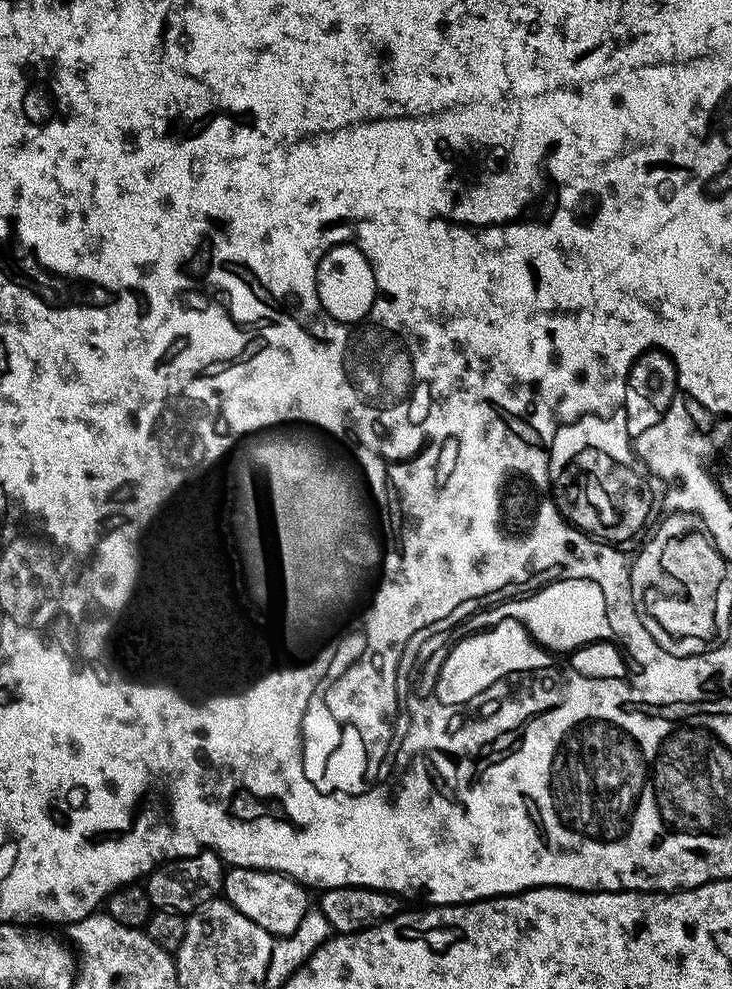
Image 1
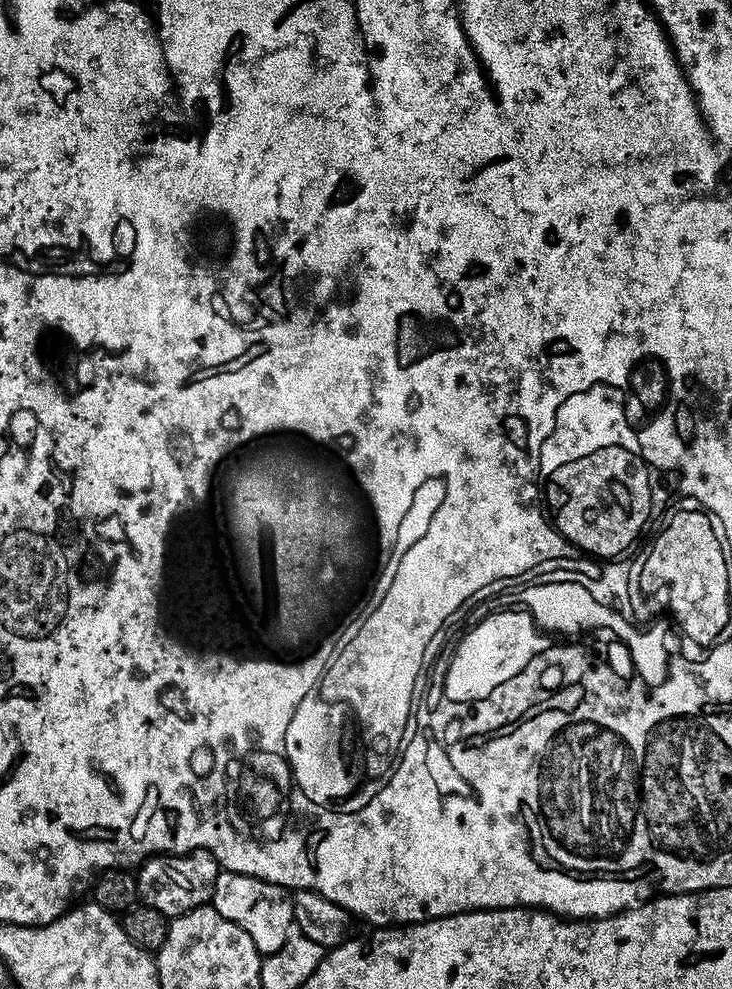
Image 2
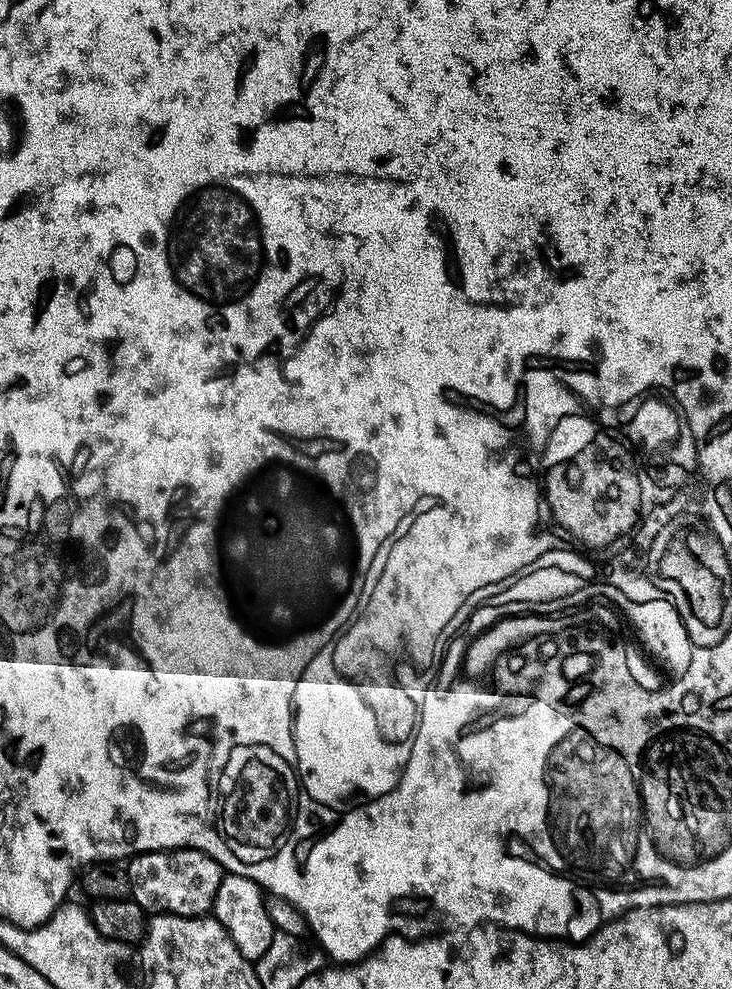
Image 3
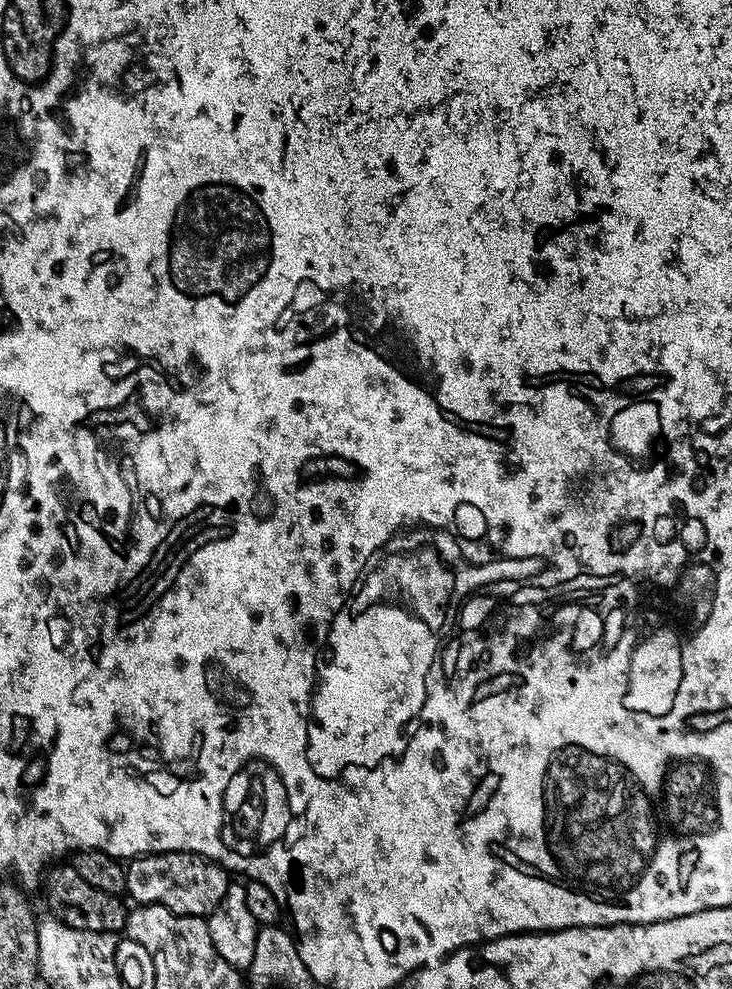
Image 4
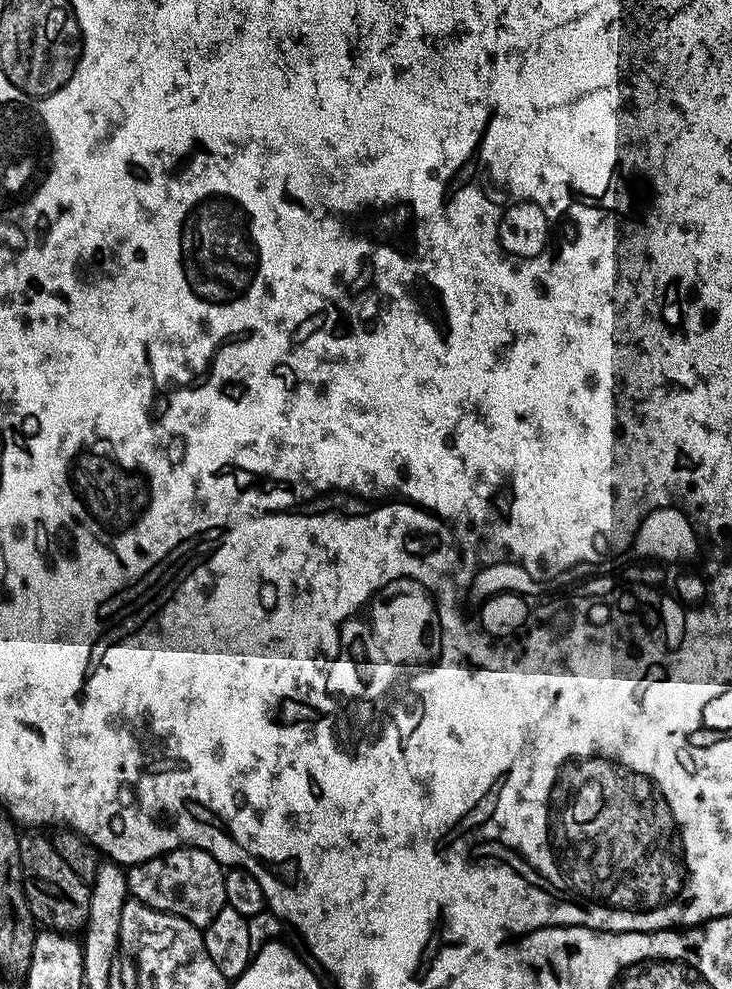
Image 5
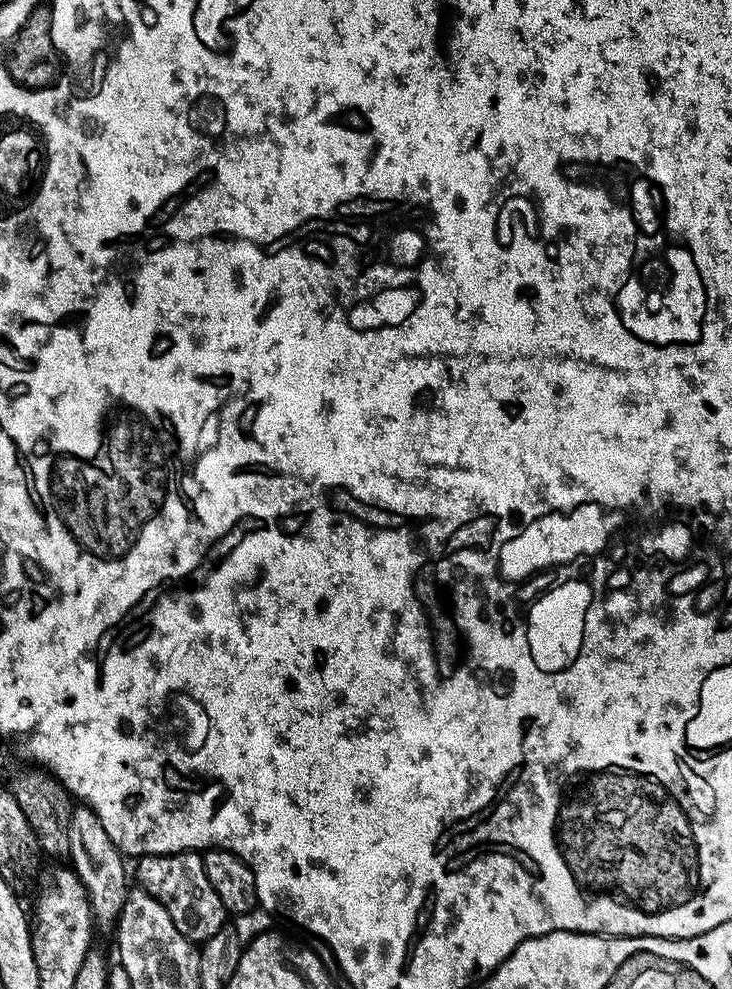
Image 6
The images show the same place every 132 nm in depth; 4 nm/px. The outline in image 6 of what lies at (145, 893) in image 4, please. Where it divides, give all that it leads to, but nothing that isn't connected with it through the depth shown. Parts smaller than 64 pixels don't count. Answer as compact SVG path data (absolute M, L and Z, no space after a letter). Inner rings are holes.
M199 851L142 856L135 864L135 883L163 906L166 914L170 914L170 922L178 926L178 930L186 939L203 942L226 927L222 898L214 894L214 886L210 886L210 878L206 878L204 858Z

